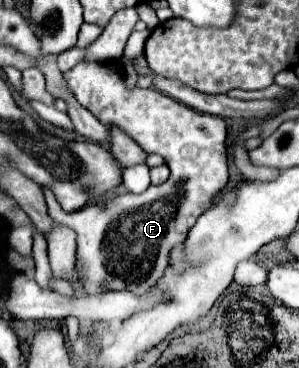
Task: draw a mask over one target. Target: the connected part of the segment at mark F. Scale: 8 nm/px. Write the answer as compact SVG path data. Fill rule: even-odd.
M80 61L72 71L62 73L62 79L66 85L66 91L74 95L74 99L88 107L94 117L106 125L116 127L124 131L128 137L132 137L146 153L162 155L166 165L170 167L170 179L162 185L150 185L144 193L134 195L118 195L108 209L96 209L94 203L84 205L76 211L62 211L54 193L46 187L44 201L48 205L48 215L56 223L64 223L78 235L78 261L84 263L84 269L80 273L84 287L88 293L104 293L104 291L120 291L128 289L136 295L144 293L148 287L152 287L168 267L168 253L172 245L186 239L190 227L196 223L196 217L210 207L214 195L218 195L228 185L228 167L226 167L226 123L220 117L214 115L200 115L198 111L186 107L184 103L174 101L172 97L156 91L156 89L130 89L124 81L122 65L120 61Z

